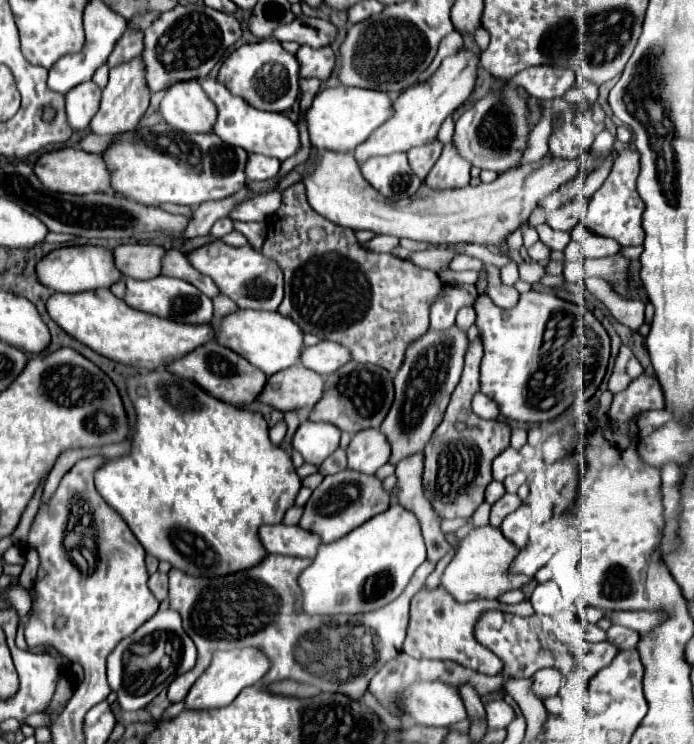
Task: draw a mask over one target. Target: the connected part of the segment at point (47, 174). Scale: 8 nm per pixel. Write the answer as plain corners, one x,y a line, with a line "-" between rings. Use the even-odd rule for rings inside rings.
62,148
44,154
36,166
36,176
40,176
46,188
54,188
54,192
66,194
90,194
90,192
106,192
110,190
110,170
100,154
90,154
80,148

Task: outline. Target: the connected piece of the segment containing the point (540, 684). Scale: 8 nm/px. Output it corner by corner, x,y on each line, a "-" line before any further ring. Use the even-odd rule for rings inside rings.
544,668
544,670
538,670
534,676
532,676
532,688
534,688
534,694
544,700
544,696
550,696
550,694
556,694
558,688
560,688
560,680
562,680
562,674
554,668

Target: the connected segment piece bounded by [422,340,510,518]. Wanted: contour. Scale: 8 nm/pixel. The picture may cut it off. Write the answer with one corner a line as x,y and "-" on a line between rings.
476,340
466,352
466,364
462,378
450,398
444,420
434,430
430,444
424,450
422,484
428,500
442,518
470,518
474,510
484,502
484,490
492,482
492,460
504,452
510,444
510,428
498,420
482,420
470,412
470,400
480,388
480,358
482,342

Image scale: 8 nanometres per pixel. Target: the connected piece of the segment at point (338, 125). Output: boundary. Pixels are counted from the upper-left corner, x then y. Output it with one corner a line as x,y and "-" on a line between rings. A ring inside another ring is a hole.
348,86
326,88
326,90
322,90
314,96
314,102
312,102
310,110
306,112
310,142
316,148
352,152
378,126
382,126
392,114
394,114
392,100
386,92
364,90
364,88
348,88

